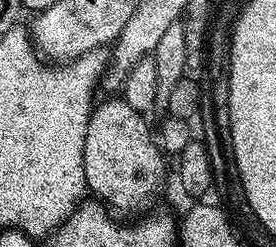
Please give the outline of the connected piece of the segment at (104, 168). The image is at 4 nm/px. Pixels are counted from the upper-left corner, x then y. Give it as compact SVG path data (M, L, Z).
M124 97L105 99L102 103L100 100L89 113L83 141L85 185L100 202L110 208L135 210L149 195L160 189L165 179L167 159L155 138L154 128L152 131L145 119L148 118L142 112L127 105Z

